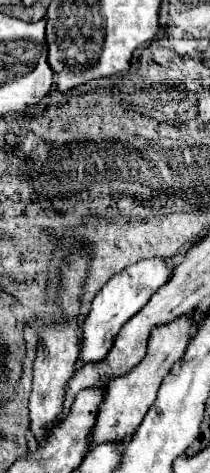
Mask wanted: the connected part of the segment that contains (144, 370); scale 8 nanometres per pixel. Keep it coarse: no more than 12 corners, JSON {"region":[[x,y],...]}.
{"region":[[194,313],[152,329],[146,357],[108,383],[92,443],[130,437],[184,355]]}

